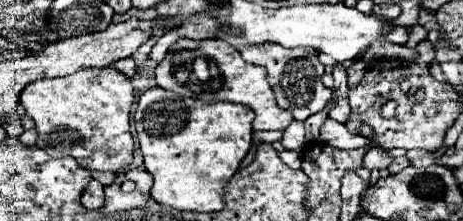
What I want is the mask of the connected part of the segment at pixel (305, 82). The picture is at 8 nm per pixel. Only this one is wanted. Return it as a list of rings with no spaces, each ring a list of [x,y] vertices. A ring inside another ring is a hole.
[[[223,31],[217,33],[217,37],[225,39],[233,45],[243,55],[245,61],[253,63],[253,65],[261,65],[267,69],[267,81],[275,93],[277,103],[291,111],[291,115],[299,121],[305,121],[309,115],[315,115],[317,111],[321,111],[329,101],[331,101],[331,89],[327,89],[321,83],[321,77],[325,73],[323,65],[317,59],[317,53],[313,49],[285,49],[277,43],[265,42],[259,45],[245,43],[235,35],[227,35]]]

